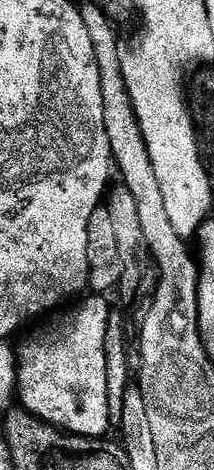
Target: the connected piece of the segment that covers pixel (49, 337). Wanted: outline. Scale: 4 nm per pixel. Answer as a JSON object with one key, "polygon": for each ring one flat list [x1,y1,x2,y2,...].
{"polygon":[[101,295,82,296,74,309,58,312,50,325,16,350,16,396,20,404,41,421,75,437,101,439,108,434,111,390,104,343,111,307,105,301]]}

